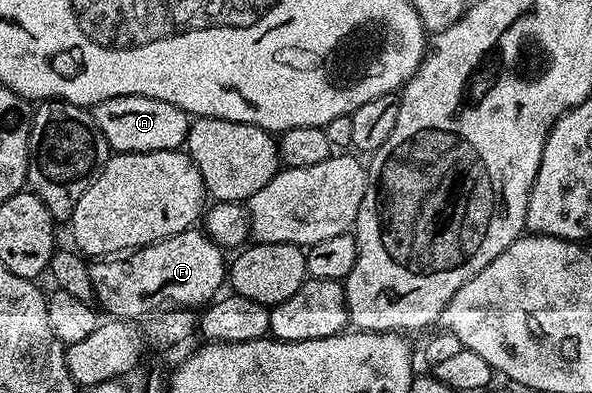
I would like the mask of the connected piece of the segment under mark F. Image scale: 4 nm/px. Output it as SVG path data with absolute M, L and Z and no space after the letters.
M192 226L164 240L158 240L143 248L128 251L122 258L96 259L89 268L92 288L95 291L95 300L100 309L103 307L107 311L108 317L132 322L142 321L144 318L164 310L173 308L194 309L195 304L199 304L198 306L206 305L216 299L217 293L220 291L218 288L222 284L224 287L225 260L223 264L223 256L225 256L224 249L214 244L207 237L206 232Z

